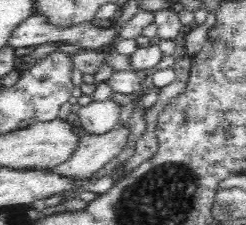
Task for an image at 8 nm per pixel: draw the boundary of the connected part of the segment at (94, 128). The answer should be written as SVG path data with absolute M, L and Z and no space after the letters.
M111 98L102 101L91 101L81 105L78 110L79 120L87 133L104 133L111 130L121 118L121 103Z

